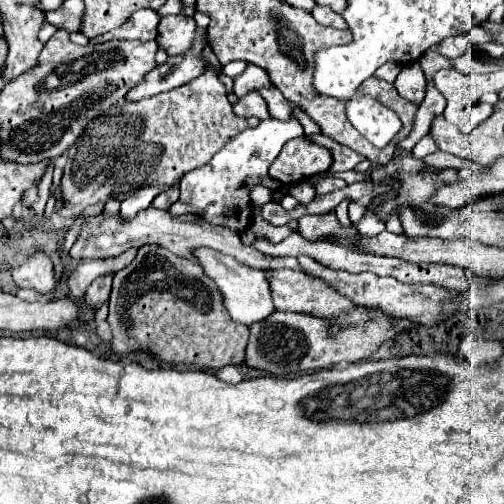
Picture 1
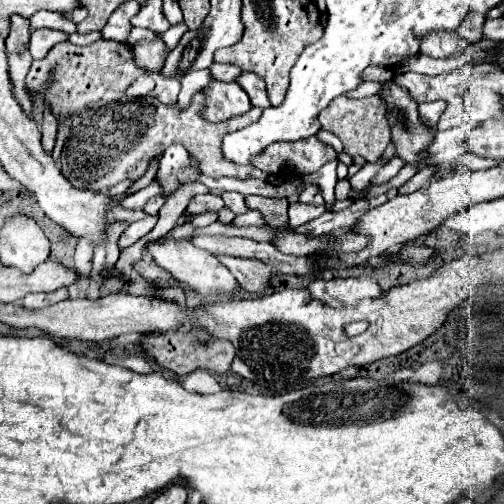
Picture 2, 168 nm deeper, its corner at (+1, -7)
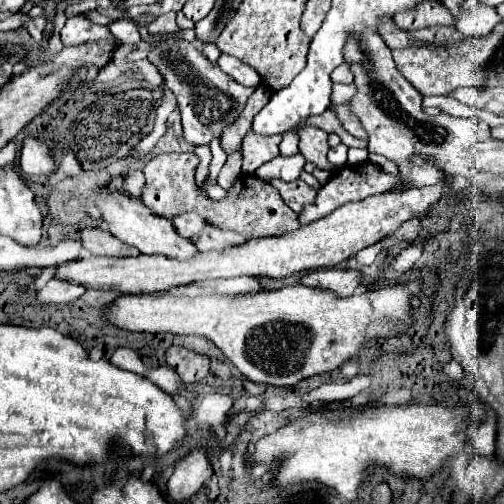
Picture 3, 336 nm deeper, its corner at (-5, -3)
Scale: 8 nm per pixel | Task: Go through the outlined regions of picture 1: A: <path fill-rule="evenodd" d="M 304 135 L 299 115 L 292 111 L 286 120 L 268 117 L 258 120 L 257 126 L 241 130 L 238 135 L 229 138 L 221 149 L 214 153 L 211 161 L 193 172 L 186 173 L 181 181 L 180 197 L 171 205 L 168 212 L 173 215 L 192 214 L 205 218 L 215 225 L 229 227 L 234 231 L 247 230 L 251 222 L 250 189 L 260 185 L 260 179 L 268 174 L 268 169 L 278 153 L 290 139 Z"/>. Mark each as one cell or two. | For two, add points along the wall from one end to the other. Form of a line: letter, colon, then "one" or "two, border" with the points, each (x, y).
A: one

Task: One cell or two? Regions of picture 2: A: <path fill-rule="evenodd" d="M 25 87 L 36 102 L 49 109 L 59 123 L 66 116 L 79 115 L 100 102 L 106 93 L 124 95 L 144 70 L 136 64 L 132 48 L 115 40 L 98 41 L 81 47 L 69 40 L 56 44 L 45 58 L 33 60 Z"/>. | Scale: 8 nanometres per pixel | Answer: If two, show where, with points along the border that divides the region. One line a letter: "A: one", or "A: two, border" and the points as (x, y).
A: one

